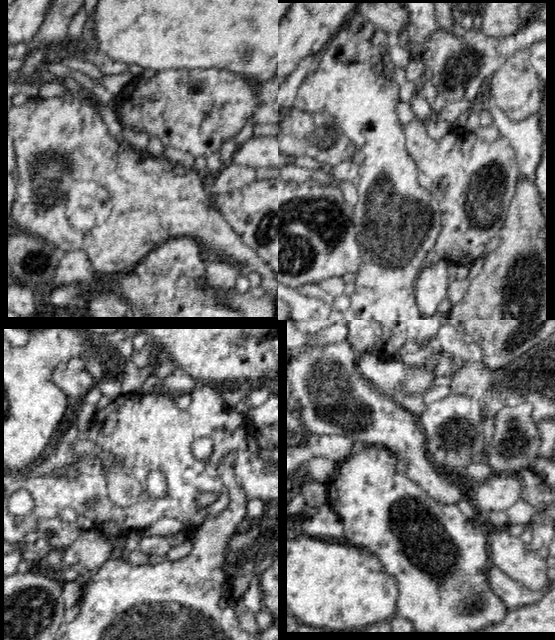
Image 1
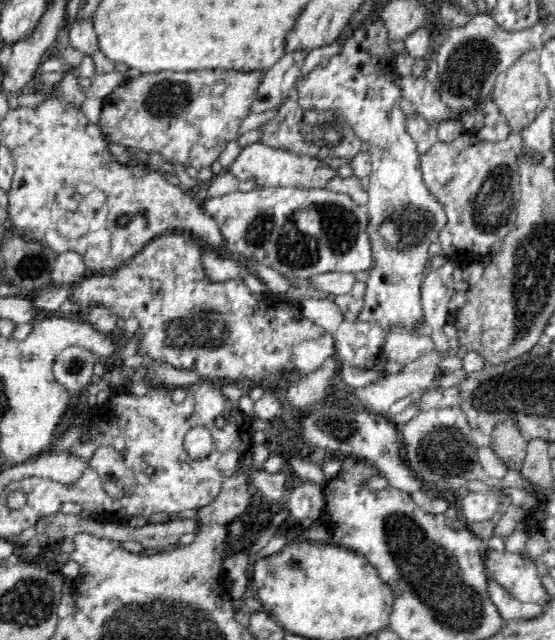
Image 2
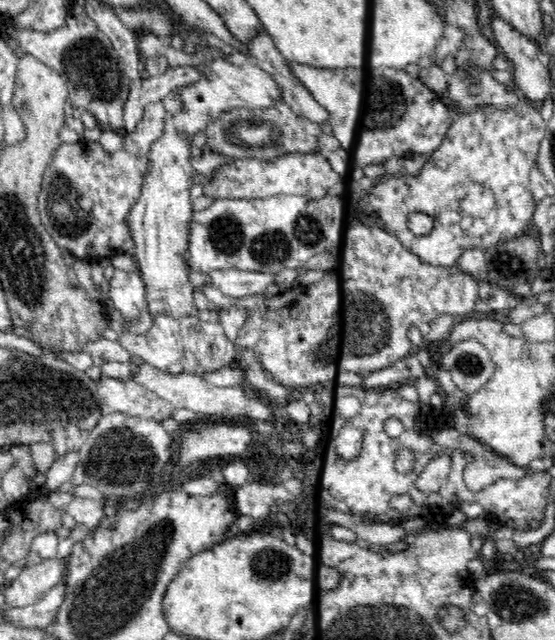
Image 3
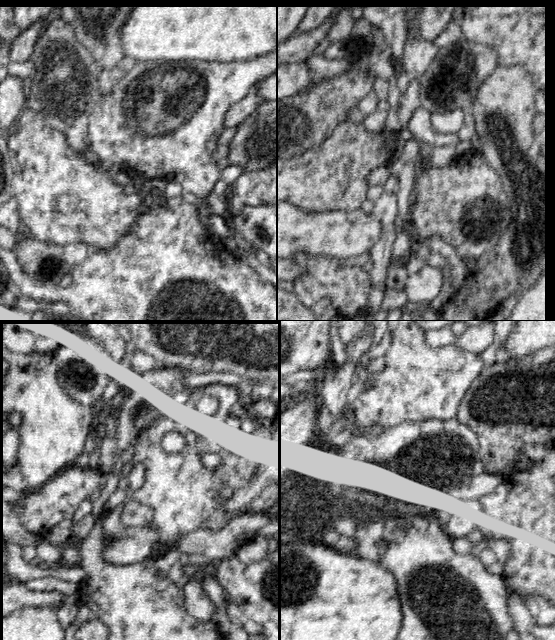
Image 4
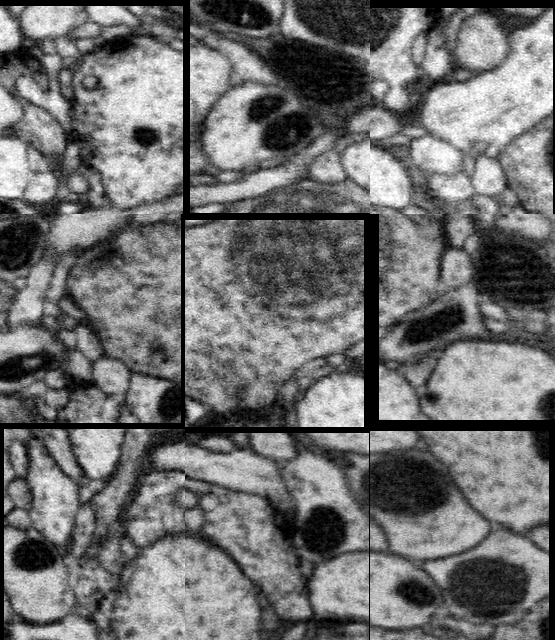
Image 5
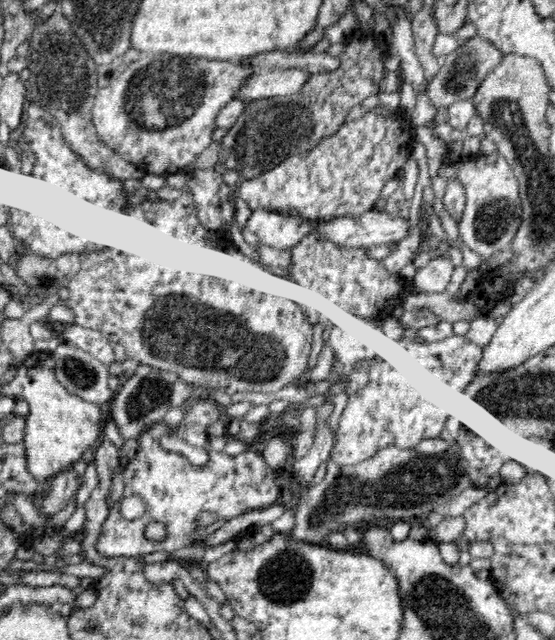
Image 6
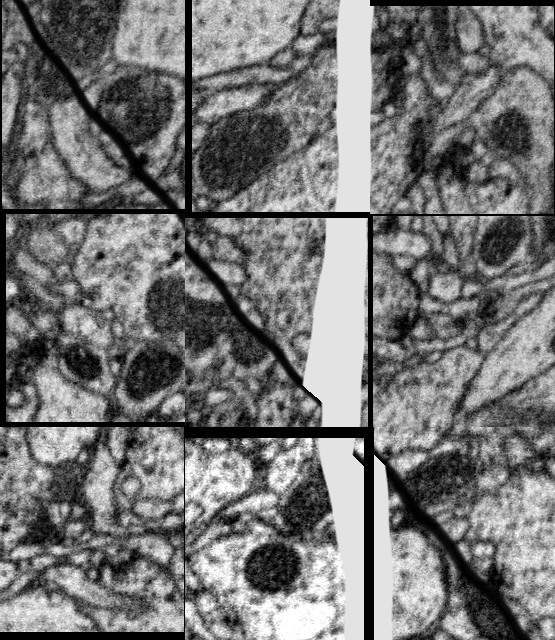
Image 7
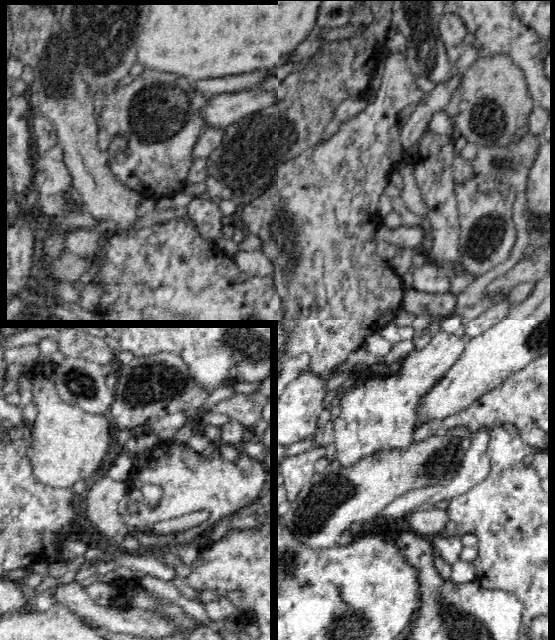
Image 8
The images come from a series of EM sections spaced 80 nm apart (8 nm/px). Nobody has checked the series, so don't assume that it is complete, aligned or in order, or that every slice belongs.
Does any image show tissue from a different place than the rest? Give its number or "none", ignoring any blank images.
5

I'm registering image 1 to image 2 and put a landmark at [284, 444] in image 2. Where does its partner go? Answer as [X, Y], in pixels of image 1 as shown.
[293, 436]

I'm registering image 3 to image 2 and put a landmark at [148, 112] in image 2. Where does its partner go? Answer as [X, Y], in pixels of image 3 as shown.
[390, 111]

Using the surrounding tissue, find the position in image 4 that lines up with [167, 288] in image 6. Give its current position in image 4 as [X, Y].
[175, 274]

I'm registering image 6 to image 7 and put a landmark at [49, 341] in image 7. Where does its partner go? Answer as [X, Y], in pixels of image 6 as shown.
[50, 356]

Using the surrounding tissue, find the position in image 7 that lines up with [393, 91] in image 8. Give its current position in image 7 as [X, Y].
[412, 101]

